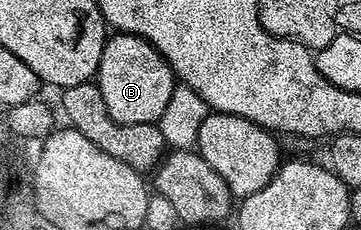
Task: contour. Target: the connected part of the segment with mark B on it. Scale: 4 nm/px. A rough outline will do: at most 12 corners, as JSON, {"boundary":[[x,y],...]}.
{"boundary":[[150,40],[105,41],[95,83],[115,122],[156,124],[175,77]]}

